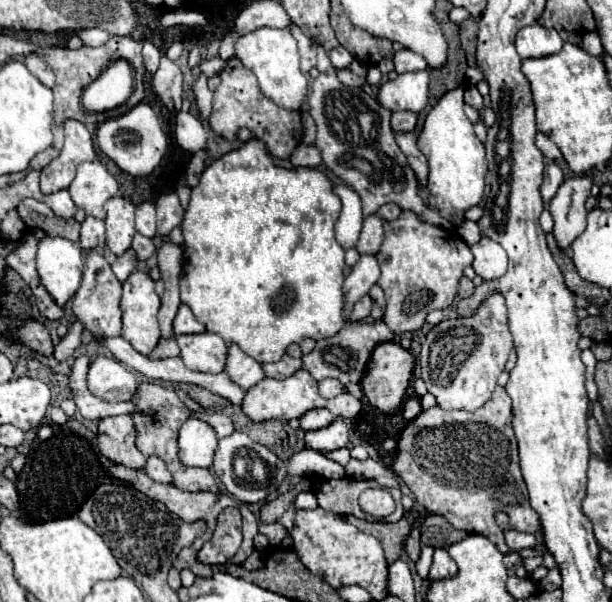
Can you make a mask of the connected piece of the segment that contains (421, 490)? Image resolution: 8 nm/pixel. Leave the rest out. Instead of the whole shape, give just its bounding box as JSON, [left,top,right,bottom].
[392,386,540,574]

